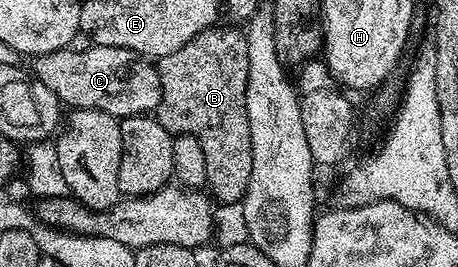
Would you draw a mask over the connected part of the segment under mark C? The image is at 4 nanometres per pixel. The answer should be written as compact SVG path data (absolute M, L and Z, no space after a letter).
M92 43L86 46L86 49L70 47L43 54L32 62L32 76L49 87L61 105L70 110L107 111L107 115L120 119L149 115L160 106L161 84L152 60L123 47Z

